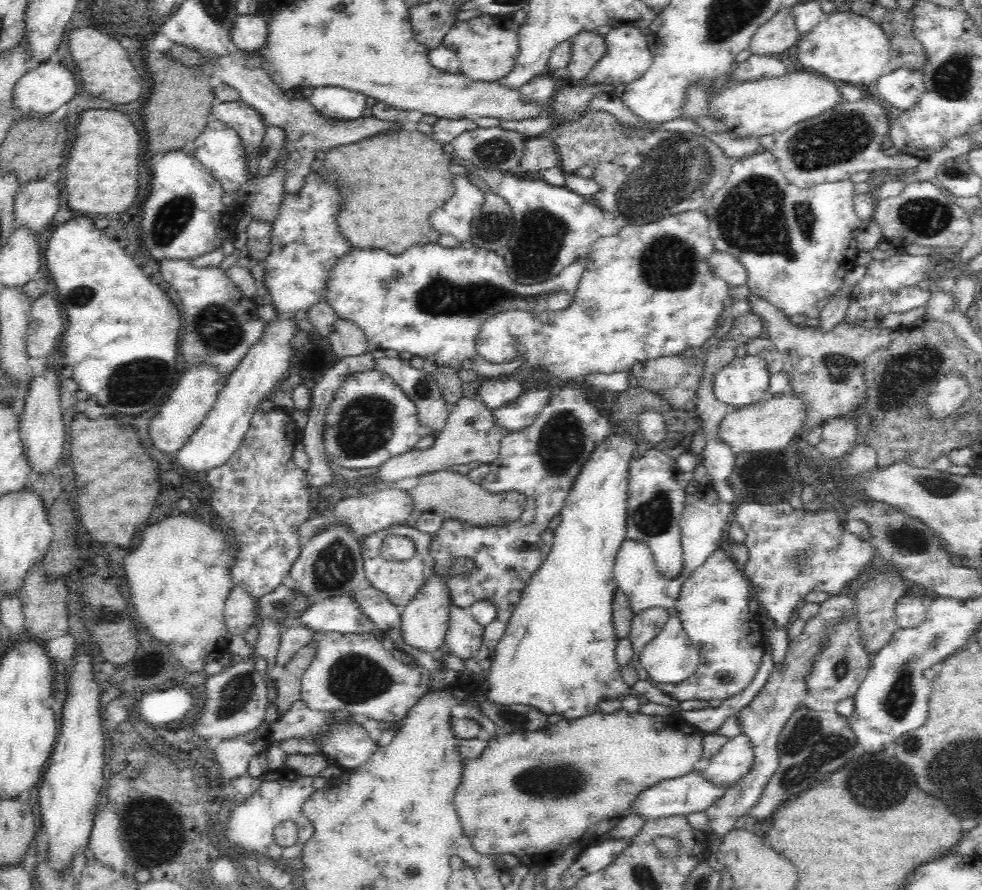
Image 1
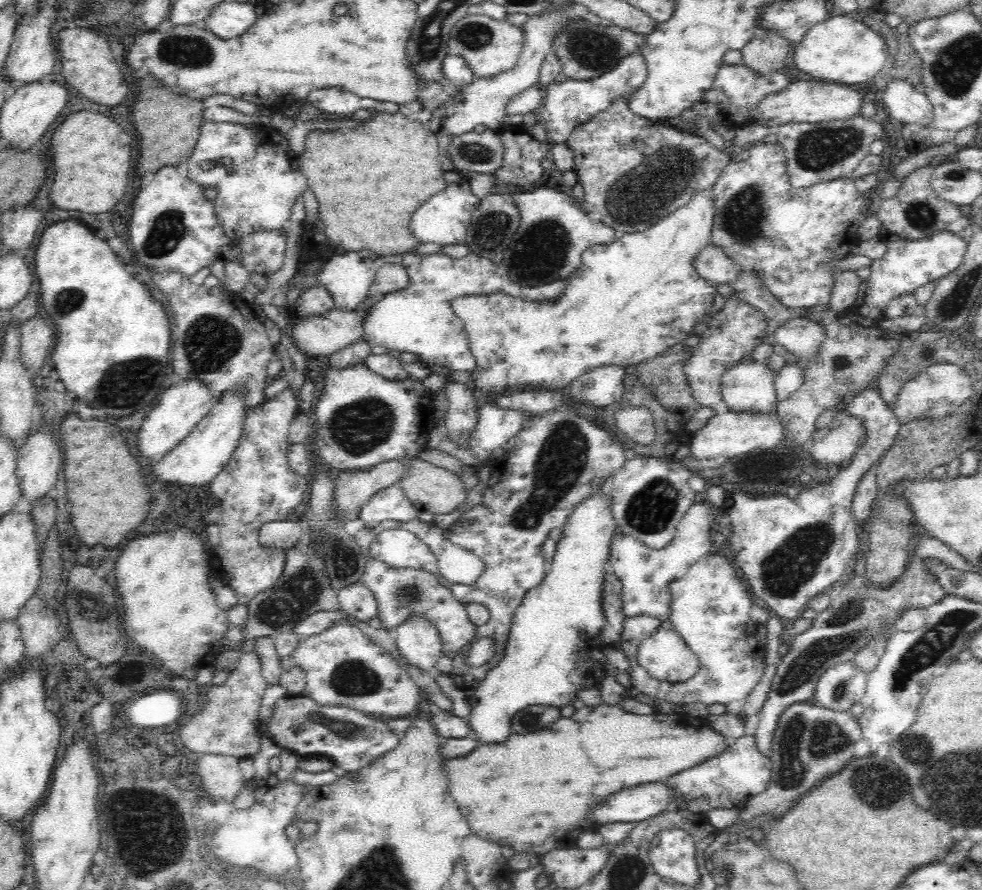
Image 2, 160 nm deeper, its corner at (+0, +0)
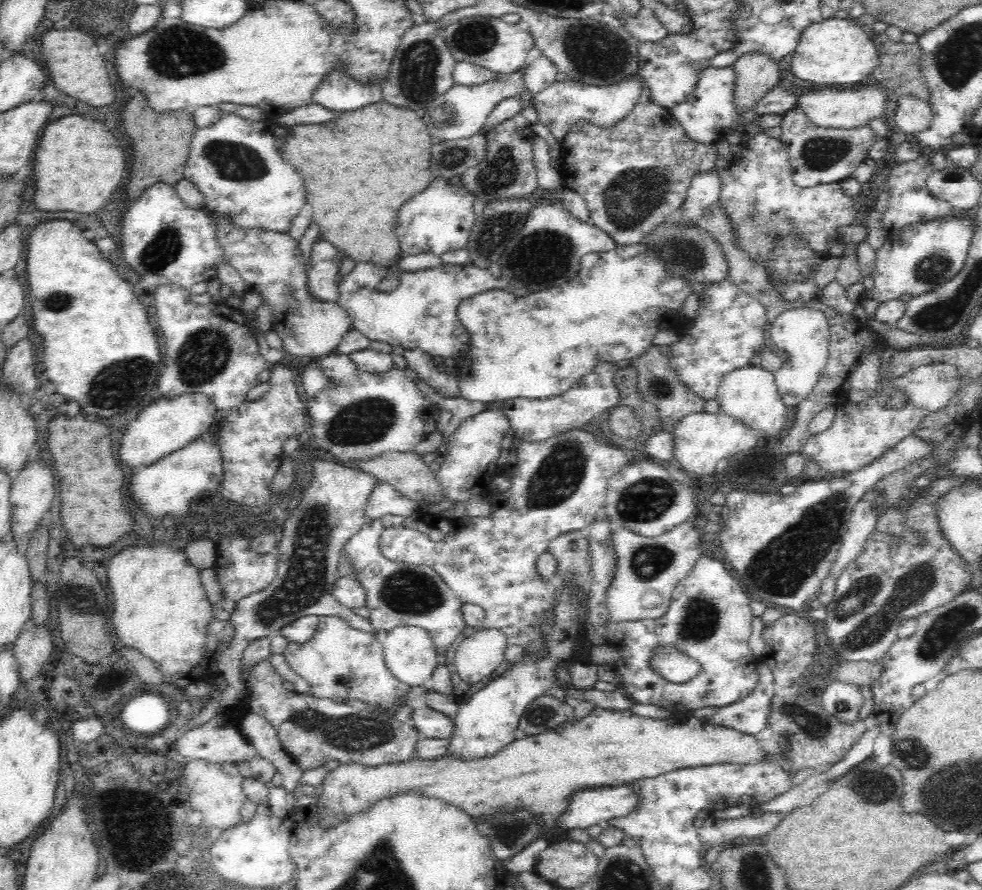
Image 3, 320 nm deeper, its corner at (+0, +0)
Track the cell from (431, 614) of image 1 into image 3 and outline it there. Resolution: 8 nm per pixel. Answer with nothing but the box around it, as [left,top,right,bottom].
[372,626,438,688]

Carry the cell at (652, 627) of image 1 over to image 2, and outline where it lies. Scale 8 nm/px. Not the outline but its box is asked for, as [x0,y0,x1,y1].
[615,552,765,706]

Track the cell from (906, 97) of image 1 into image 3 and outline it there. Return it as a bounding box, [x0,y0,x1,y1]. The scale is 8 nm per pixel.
[893,95,933,135]

